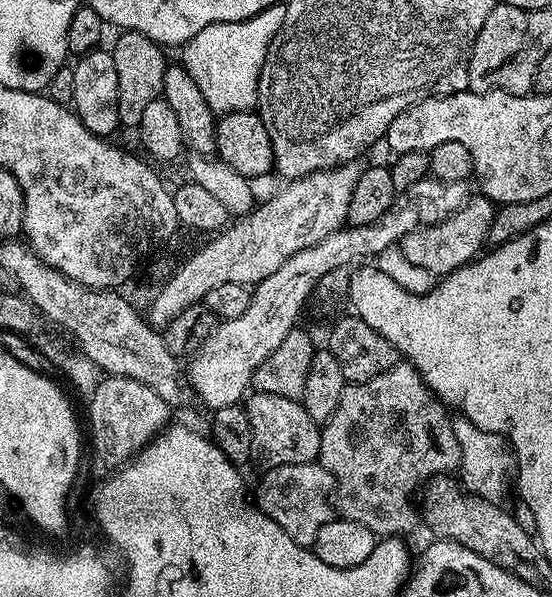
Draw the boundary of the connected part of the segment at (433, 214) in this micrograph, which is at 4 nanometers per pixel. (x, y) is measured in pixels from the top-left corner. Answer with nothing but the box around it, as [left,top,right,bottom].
[187,180,471,410]

